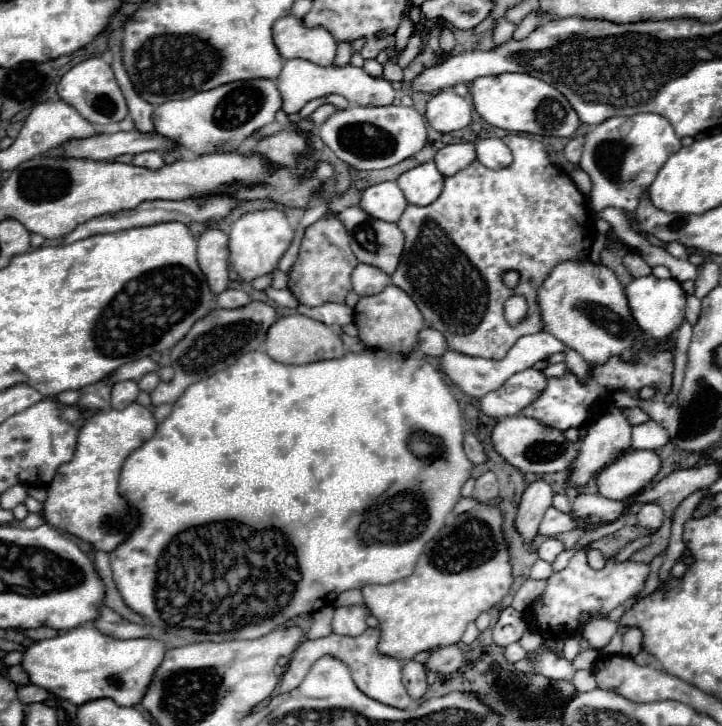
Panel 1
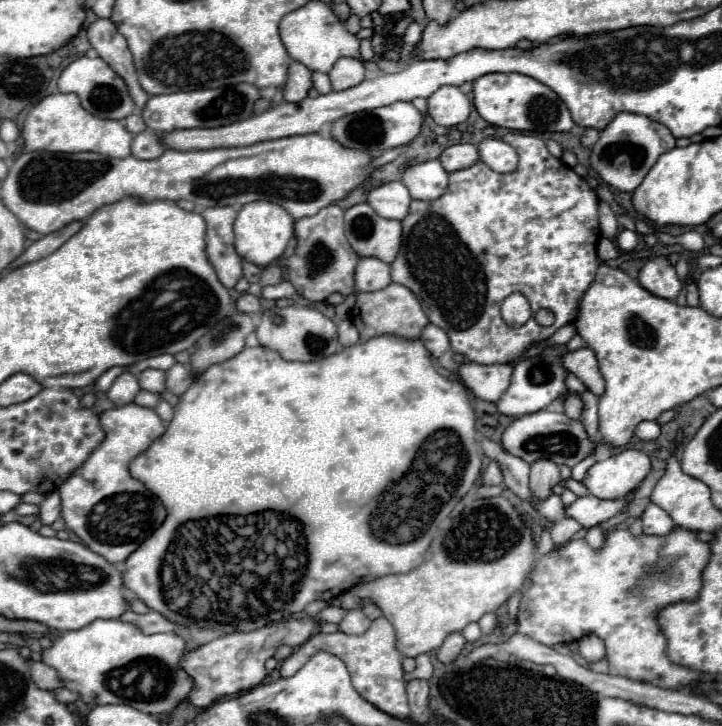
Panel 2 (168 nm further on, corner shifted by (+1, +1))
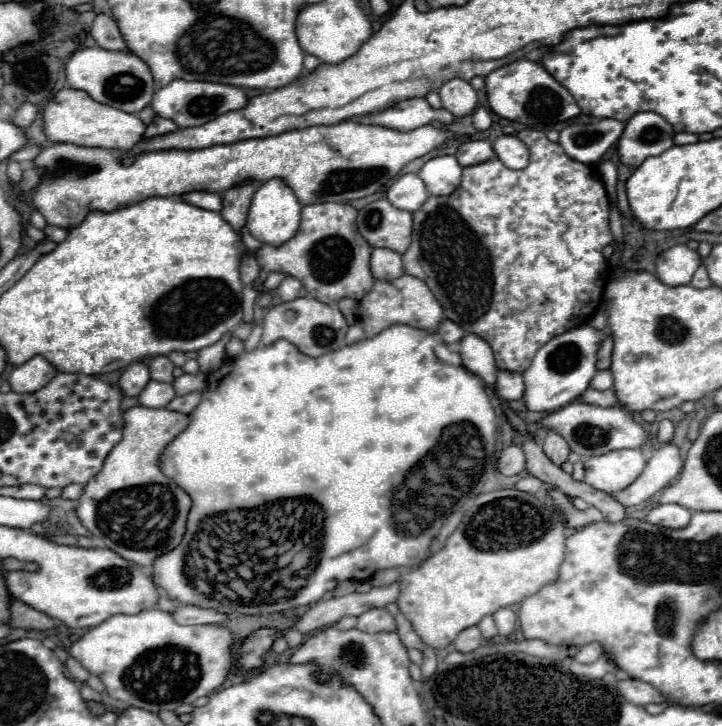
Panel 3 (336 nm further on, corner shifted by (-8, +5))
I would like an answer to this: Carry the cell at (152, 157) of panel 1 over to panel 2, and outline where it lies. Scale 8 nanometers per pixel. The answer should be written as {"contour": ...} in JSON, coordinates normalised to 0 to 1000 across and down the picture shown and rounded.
{"contour":[[[199,179],[199,182],[194,182],[194,185],[186,187],[183,212],[186,212],[188,218],[211,220],[211,218],[224,215],[227,207],[230,207],[230,201],[222,196],[219,185],[213,185],[213,182],[208,182],[208,179]]]}

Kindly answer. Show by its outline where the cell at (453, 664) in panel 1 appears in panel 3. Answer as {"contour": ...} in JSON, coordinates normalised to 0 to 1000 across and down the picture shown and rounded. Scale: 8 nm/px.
{"contour":[[[661,862],[644,865],[644,868],[630,879],[630,884],[627,884],[630,895],[636,895],[636,898],[655,898],[655,895],[661,895],[666,887],[669,887],[669,876],[666,876],[666,871],[663,871]]]}

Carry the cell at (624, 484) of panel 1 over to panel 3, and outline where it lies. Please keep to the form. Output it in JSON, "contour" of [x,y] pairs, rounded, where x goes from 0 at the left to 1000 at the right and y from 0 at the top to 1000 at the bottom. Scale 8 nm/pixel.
{"contour":[[[888,617],[852,620],[835,628],[819,628],[810,636],[810,664],[821,672],[852,680],[874,667],[896,642],[896,628]]]}

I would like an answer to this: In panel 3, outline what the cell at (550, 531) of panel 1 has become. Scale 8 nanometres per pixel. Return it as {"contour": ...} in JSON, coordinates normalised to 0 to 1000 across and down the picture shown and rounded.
{"contour":[[[921,612],[913,620],[902,623],[902,631],[891,653],[866,675],[849,680],[849,686],[866,700],[882,697],[899,689],[913,675],[918,675],[943,650],[943,642],[946,642],[946,634],[940,628],[940,617],[932,612]]]}

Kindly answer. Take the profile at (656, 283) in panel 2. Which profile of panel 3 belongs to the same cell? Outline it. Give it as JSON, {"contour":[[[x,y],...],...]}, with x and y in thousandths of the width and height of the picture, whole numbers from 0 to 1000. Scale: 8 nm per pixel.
{"contour":[[[938,336],[910,353],[907,380],[924,394],[946,394],[957,388],[968,364],[971,355],[963,344],[952,342],[949,336]]]}

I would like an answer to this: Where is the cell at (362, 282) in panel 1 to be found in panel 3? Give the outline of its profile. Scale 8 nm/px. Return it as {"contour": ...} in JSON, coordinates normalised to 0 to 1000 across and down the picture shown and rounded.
{"contour":[[[519,342],[514,350],[514,375],[519,386],[547,386],[558,377],[558,361],[550,347],[539,342]]]}

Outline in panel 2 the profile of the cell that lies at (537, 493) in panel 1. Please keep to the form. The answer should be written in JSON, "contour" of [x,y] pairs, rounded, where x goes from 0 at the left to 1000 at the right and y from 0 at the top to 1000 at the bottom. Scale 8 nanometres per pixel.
{"contour":[[[742,634],[734,639],[734,672],[745,686],[765,680],[765,669],[776,664],[776,645],[765,634]]]}

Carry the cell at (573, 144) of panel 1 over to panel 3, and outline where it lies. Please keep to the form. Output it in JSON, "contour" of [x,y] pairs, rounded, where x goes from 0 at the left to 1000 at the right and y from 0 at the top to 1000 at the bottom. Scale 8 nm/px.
{"contour":[[[835,163],[821,171],[788,174],[776,182],[774,198],[785,215],[807,226],[827,226],[830,218],[857,193],[863,168]]]}

